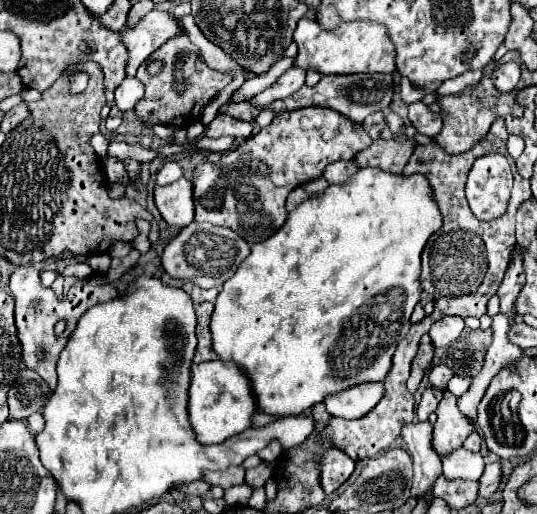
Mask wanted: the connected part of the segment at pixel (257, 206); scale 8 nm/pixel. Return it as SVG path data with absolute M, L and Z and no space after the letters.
M305 107L297 111L283 111L279 113L273 123L265 129L261 129L257 135L251 135L247 139L247 151L245 143L239 145L233 151L223 153L223 157L217 163L201 163L197 165L193 173L193 197L195 197L195 221L207 221L211 225L229 227L235 233L239 233L249 243L259 243L275 235L285 219L285 199L295 189L295 185L303 185L311 179L317 179L323 175L325 167L339 161L339 159L353 159L359 151L367 149L371 145L371 137L363 129L363 125L353 123L351 119L343 117L341 113L325 107Z

